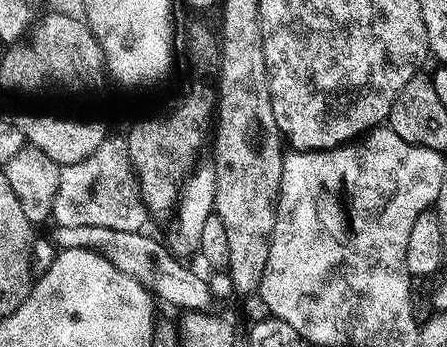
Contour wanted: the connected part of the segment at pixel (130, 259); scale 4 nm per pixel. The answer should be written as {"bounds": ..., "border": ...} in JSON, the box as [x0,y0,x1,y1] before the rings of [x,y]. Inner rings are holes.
{"bounds":[69,224,210,311],"border":[[[71,224],[71,227],[73,230],[69,230],[69,250],[90,250],[103,256],[103,260],[115,264],[119,272],[127,272],[127,276],[143,284],[143,288],[154,299],[162,298],[163,301],[178,306],[178,311],[210,309],[208,284],[195,271],[188,270],[176,253],[170,250],[169,254],[168,248],[159,239],[152,238],[149,232],[119,232],[111,228],[99,228],[96,224]]]}

